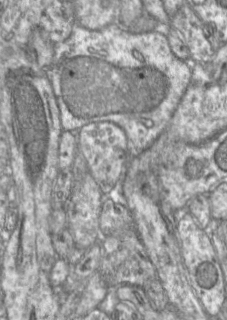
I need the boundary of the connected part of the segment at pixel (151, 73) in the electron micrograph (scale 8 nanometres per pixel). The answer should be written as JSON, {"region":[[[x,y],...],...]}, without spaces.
{"region":[[[75,18],[69,38],[54,44],[53,61],[47,73],[60,110],[62,129],[78,132],[89,123],[113,122],[125,131],[131,157],[151,147],[167,128],[189,85],[192,70],[189,63],[172,52],[165,28],[133,33],[115,22],[100,30],[89,30],[76,23]]]}

